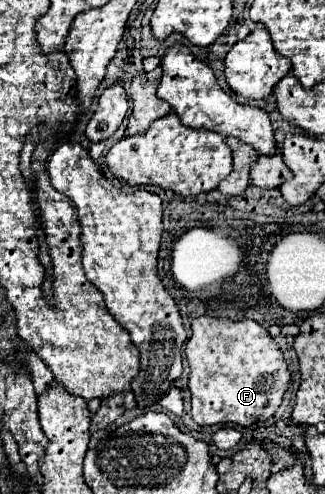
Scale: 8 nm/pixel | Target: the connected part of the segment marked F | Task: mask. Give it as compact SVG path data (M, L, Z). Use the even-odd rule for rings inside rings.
M206 315L196 317L184 353L190 365L188 389L192 393L192 419L198 425L234 423L250 427L264 423L280 407L290 383L290 371L280 347L254 319L230 321Z

